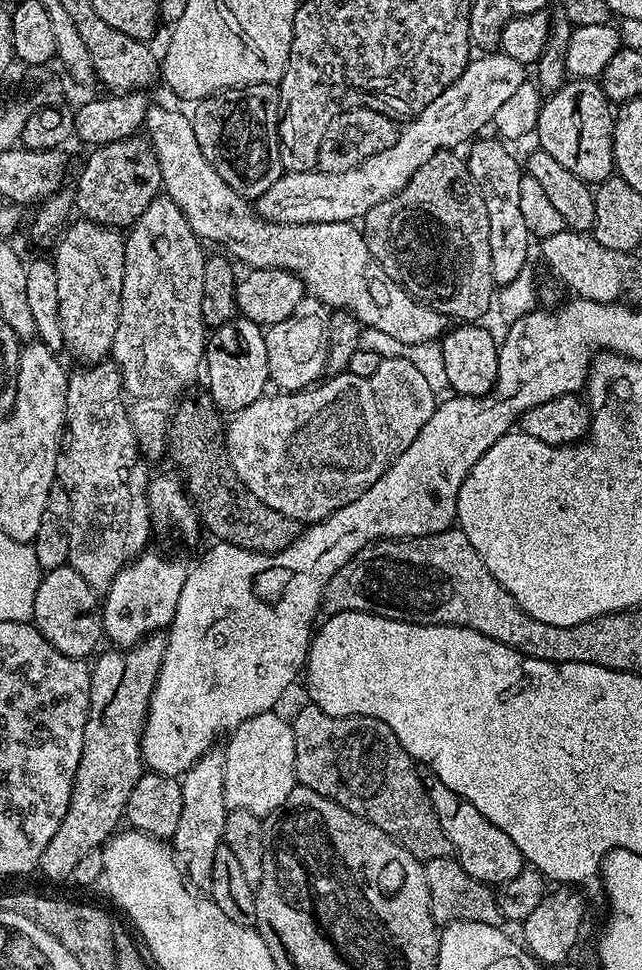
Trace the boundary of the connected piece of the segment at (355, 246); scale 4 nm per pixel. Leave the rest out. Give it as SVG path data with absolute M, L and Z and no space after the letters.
M152 106L144 116L142 128L147 140L152 144L152 153L158 158L163 191L170 198L174 198L174 202L178 202L182 214L186 214L186 222L190 222L190 230L194 230L194 234L202 242L209 245L221 244L225 248L221 249L233 261L241 260L242 263L248 264L244 266L249 269L277 268L292 272L301 280L305 289L329 309L349 312L363 327L382 330L385 334L398 338L398 342L436 342L448 331L449 317L434 310L430 305L415 300L401 284L396 284L394 278L390 278L390 274L386 274L386 270L382 270L374 254L370 254L363 231L355 223L343 220L317 224L279 224L264 220L256 215L253 205L230 186L226 186L226 182L222 182L222 177L218 175L218 170L214 170L210 162L206 162L202 146L198 146L198 138L194 138L192 121L187 115L183 116L172 108Z

